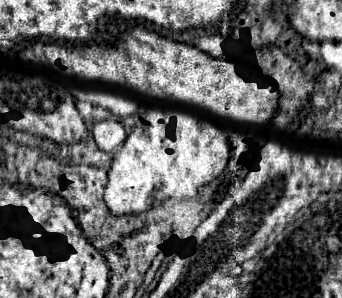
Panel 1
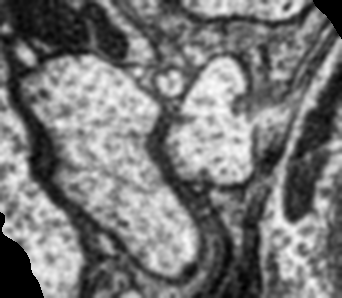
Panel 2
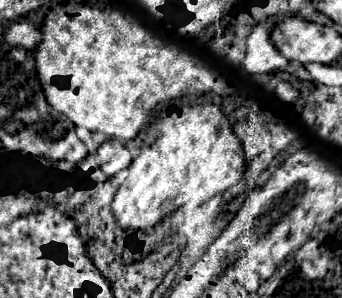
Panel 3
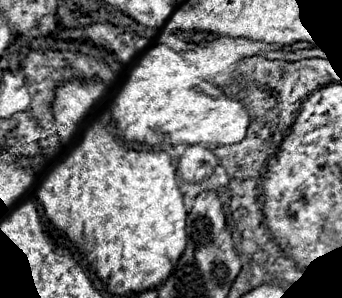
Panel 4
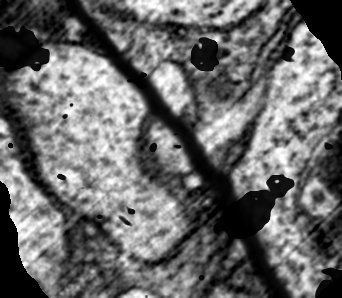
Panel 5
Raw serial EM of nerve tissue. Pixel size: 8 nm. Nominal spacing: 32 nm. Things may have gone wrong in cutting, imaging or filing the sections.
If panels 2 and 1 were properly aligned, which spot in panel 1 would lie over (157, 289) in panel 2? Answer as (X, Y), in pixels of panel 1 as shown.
(270, 64)

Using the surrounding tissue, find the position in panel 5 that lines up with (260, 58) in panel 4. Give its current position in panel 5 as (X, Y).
(249, 82)

